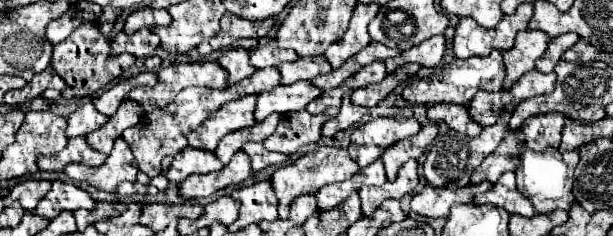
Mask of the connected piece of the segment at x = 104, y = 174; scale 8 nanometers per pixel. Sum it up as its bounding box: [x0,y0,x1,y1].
[64,138,138,192]

